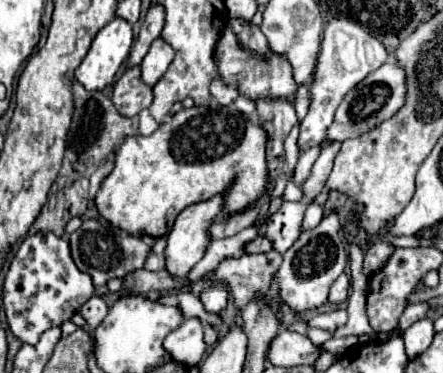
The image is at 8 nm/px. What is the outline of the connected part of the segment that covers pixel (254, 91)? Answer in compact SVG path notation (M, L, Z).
M229 26L223 30L223 34L217 42L217 48L215 48L215 58L219 62L219 74L227 82L237 82L241 94L247 94L253 100L257 100L261 96L287 96L293 102L297 86L291 76L291 64L287 62L285 56L277 56L277 54L271 54L271 56L273 56L271 62L255 60L249 50L243 50L239 46L239 38L231 32Z

